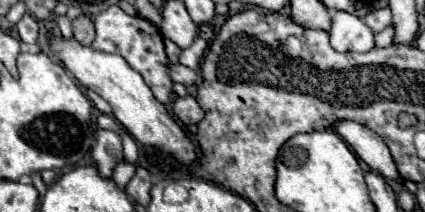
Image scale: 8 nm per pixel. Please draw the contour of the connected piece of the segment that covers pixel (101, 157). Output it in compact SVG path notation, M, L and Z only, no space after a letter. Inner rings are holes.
M98 129L96 131L96 143L94 143L94 149L92 149L92 159L94 159L96 167L100 169L100 175L110 177L114 165L124 161L120 137L114 131Z

